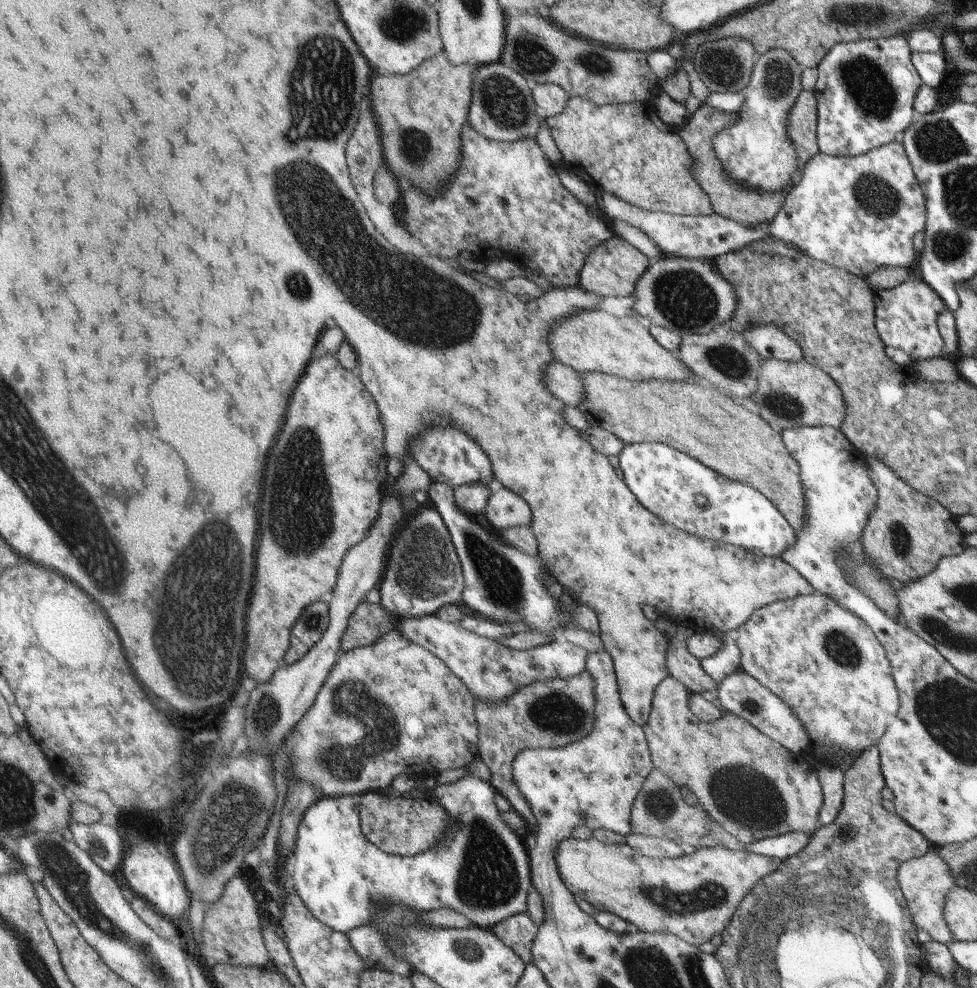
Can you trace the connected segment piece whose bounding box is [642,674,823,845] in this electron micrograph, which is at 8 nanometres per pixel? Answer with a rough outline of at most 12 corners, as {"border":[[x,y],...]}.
{"border":[[670,674],[655,768],[746,845],[820,826],[812,764]]}

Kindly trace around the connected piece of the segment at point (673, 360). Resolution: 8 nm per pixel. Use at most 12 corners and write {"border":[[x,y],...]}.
{"border":[[581,311],[553,360],[627,381],[695,376],[636,314]]}

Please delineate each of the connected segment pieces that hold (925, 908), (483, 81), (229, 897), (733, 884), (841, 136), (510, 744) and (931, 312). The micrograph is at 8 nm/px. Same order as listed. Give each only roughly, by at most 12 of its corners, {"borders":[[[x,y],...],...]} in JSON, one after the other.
{"borders":[[[935,849],[899,868],[912,918],[952,942],[944,918],[955,874]],[[480,67],[467,123],[492,140],[534,137],[526,78]],[[238,874],[207,904],[200,956],[270,968],[262,897]],[[596,829],[555,850],[564,884],[633,929],[707,954],[783,860],[653,858]],[[910,34],[838,43],[818,66],[819,153],[911,126]],[[595,678],[526,684],[475,700],[478,758],[527,822],[514,784],[524,749],[557,749],[595,727]],[[923,280],[875,291],[886,348],[914,362],[949,356],[946,306]]]}

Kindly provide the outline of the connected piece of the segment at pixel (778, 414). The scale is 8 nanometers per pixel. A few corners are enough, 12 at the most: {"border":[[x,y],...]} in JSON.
{"border":[[766,359],[750,397],[782,429],[840,429],[846,401],[823,368]]}

